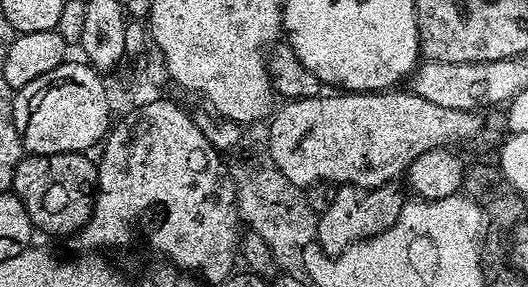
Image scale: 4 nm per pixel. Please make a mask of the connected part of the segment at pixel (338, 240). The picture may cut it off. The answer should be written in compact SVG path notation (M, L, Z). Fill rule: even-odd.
M396 185L374 187L365 190L363 194L358 187L337 186L330 209L319 212L317 242L320 243L320 250L325 256L338 256L355 242L372 239L378 233L390 229L390 225L398 221L398 213L402 213L405 202L406 196L396 188Z

